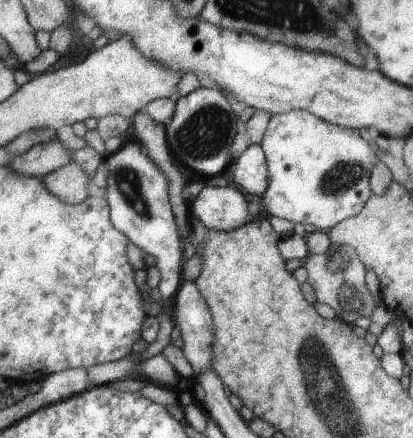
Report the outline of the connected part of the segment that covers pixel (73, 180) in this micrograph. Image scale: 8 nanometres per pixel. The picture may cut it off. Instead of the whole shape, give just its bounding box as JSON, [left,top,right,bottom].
[42,162,91,204]

